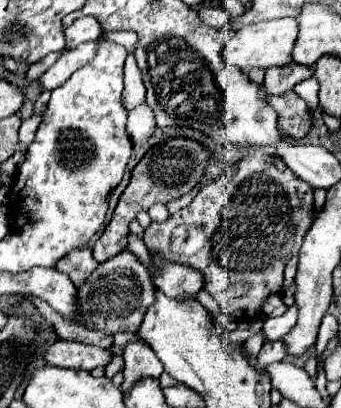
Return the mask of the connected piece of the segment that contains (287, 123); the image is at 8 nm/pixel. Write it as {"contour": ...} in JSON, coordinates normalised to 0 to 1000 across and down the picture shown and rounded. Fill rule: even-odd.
{"contour":[[[845,223],[815,238],[786,233],[786,252],[815,277],[815,316],[845,336],[891,336],[915,311],[915,272],[903,252],[886,248],[862,223]]]}

